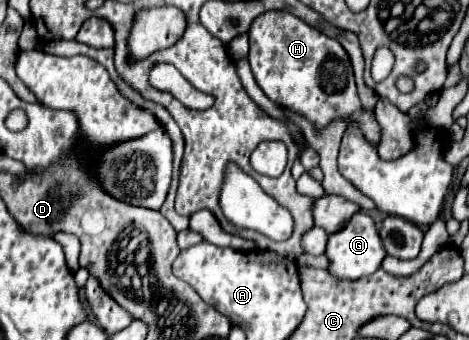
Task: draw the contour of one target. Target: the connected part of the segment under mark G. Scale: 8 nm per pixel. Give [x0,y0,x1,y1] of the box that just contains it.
[326,212,386,278]

